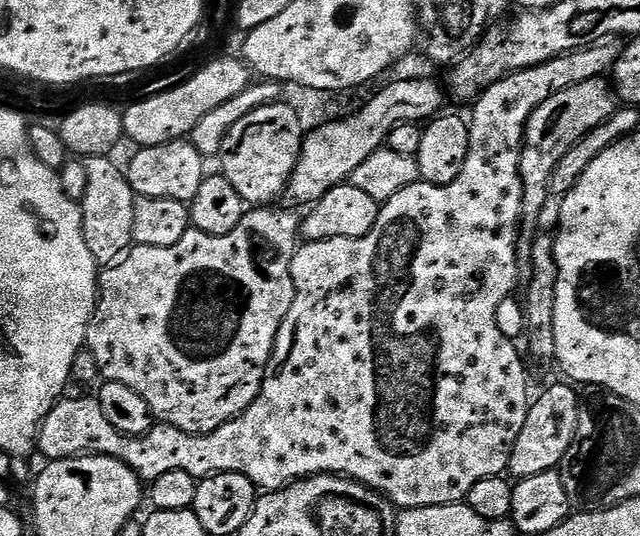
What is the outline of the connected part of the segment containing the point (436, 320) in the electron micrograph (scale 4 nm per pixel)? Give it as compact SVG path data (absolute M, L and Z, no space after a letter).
M608 37L608 38L606 38L606 40L604 40L604 41L598 41L598 42L596 42L596 43L595 43L595 44L594 44L594 45L586 45L586 46L584 46L584 48L582 48L582 49L577 49L577 50L576 50L576 51L572 51L572 52L571 52L571 53L565 53L565 55L564 55L564 56L562 56L562 57L557 57L557 58L556 58L556 59L548 59L548 60L547 60L547 61L545 61L545 62L544 62L544 63L540 63L540 64L539 64L539 65L537 65L537 66L536 66L536 67L528 67L528 68L527 68L527 69L521 69L521 70L520 70L520 71L516 71L516 72L515 72L515 73L510 73L510 74L509 74L509 75L508 75L508 76L506 76L506 77L501 77L501 78L500 78L500 79L499 79L499 80L498 80L498 81L497 81L497 82L496 82L496 83L495 83L495 85L489 85L489 86L488 86L488 87L487 87L487 89L486 89L486 90L484 90L484 91L483 91L483 93L480 93L480 94L478 94L478 96L477 96L477 98L476 98L476 106L477 106L477 105L478 105L478 109L474 109L474 110L472 110L472 111L471 111L471 113L468 113L468 124L469 124L469 127L470 127L470 150L469 150L469 151L468 151L468 155L467 155L467 156L466 156L466 158L465 158L465 159L464 159L464 167L463 167L463 168L462 168L462 170L461 170L461 171L460 171L460 175L456 175L456 179L452 179L452 183L448 183L448 184L447 184L447 185L433 185L433 184L432 184L432 183L428 183L428 182L427 182L427 181L423 181L423 180L421 180L421 179L419 179L419 181L417 181L417 182L416 182L416 183L415 183L415 184L414 184L414 185L409 185L409 186L408 186L408 187L404 187L404 191L400 191L400 192L399 192L399 193L397 193L397 194L396 194L396 195L392 195L392 199L388 199L388 200L387 200L387 201L385 201L385 203L384 203L384 204L383 204L383 205L382 205L382 206L381 206L381 208L379 208L379 210L378 210L378 218L377 218L377 219L376 219L376 223L375 223L375 224L374 224L374 226L373 226L373 227L372 227L372 231L368 231L368 235L364 235L364 236L363 236L363 237L361 237L361 238L360 238L360 239L324 239L324 240L323 240L323 241L306 241L306 242L305 242L305 243L302 243L302 244L299 244L299 245L298 245L298 246L297 246L297 248L295 248L295 251L294 251L294 258L293 258L293 259L292 259L292 267L291 267L291 268L290 268L290 270L291 270L291 271L292 271L292 283L293 283L293 284L294 284L294 298L293 298L293 299L292 299L292 307L288 307L288 315L284 315L284 323L283 323L283 324L282 324L282 326L281 326L281 327L280 327L280 331L279 331L279 332L278 332L278 334L277 334L277 335L276 335L276 343L275 343L275 344L274 344L274 350L273 350L273 351L272 351L272 355L271 355L271 356L270 356L270 362L269 362L269 363L268 363L268 367L267 367L267 368L266 368L266 374L265 374L265 375L264 375L264 379L263 379L263 380L262 380L262 386L261 386L261 387L260 387L260 395L256 395L256 399L255 399L255 400L254 400L254 402L253 402L253 403L251 403L251 404L250 404L250 406L249 406L249 407L248 407L248 411L244 411L244 412L243 412L243 413L241 413L241 414L240 414L240 415L239 415L239 417L237 417L237 418L236 418L236 419L232 419L232 420L231 420L231 421L229 421L229 422L228 422L228 423L224 423L224 427L216 427L216 431L212 431L212 432L211 432L211 433L185 433L185 432L184 432L184 431L180 431L180 430L179 430L179 429L177 429L177 428L176 428L176 427L172 427L172 426L171 426L171 425L164 425L164 424L161 424L161 423L156 423L156 424L154 424L154 426L153 426L153 427L152 427L152 428L150 428L150 429L149 429L149 430L148 430L148 432L147 432L147 433L145 433L145 434L144 434L144 435L140 435L140 436L139 436L139 437L133 437L133 436L132 436L132 435L120 435L120 431L116 431L116 427L112 427L112 423L108 423L108 419L104 419L104 411L100 411L100 403L99 403L99 402L98 402L98 399L97 399L97 396L94 396L94 395L90 395L90 397L70 397L70 396L71 396L71 395L66 395L66 396L63 396L63 398L62 398L62 400L61 400L61 401L57 401L57 402L56 402L56 403L55 403L55 404L54 404L54 406L53 406L53 407L52 407L52 411L48 411L48 415L47 415L47 416L46 416L46 418L44 418L44 420L42 420L42 426L40 426L40 428L39 428L39 429L38 429L38 444L37 444L37 446L36 446L36 449L37 449L37 452L38 452L38 453L39 453L39 454L40 454L40 453L41 453L41 452L42 452L42 453L43 453L43 455L44 455L44 456L46 456L46 458L45 458L45 460L46 460L46 461L47 461L47 462L52 462L52 461L59 461L59 460L60 460L60 459L68 459L68 458L69 458L69 457L81 457L81 456L83 456L83 455L93 455L93 456L95 456L95 457L111 457L111 458L112 458L112 459L120 459L120 463L124 463L124 464L125 464L125 465L127 465L127 467L129 467L129 468L130 468L130 470L132 470L132 471L133 471L133 472L134 472L134 473L135 473L135 475L136 475L136 476L137 476L137 477L138 477L138 478L140 478L140 479L141 479L141 481L143 481L143 482L144 482L144 483L149 483L149 482L151 482L151 481L155 481L155 480L156 480L156 479L160 479L160 475L164 475L164 474L165 474L165 473L166 473L166 472L167 472L167 471L188 471L188 475L192 475L192 476L193 476L193 477L196 477L196 478L199 478L199 479L201 479L201 478L203 478L203 477L208 477L208 476L210 476L210 474L211 474L211 473L239 473L239 474L240 474L240 475L244 475L244 476L245 476L245 477L247 477L247 478L248 478L248 479L252 479L252 483L253 483L253 484L254 484L254 485L256 485L256 486L258 486L258 488L259 488L259 490L262 490L262 491L273 491L273 490L276 490L276 489L285 489L285 488L286 488L286 486L287 486L287 485L292 485L292 484L294 484L294 482L296 482L296 481L301 481L301 480L302 480L302 478L303 478L303 477L321 477L321 476L323 476L323 475L341 475L341 476L344 476L344 477L348 477L348 478L351 478L351 479L353 479L353 480L356 480L356 481L358 481L358 482L360 482L360 484L362 484L362 485L366 485L366 486L367 486L367 487L368 487L368 488L369 488L369 489L375 489L375 491L377 491L377 493L381 493L381 494L382 494L382 496L383 496L383 497L385 497L385 498L386 498L386 500L387 500L387 501L389 501L389 502L390 502L390 504L391 504L391 505L393 505L393 506L395 506L395 507L397 507L397 508L398 508L398 509L399 509L399 510L403 510L403 509L419 509L419 508L420 508L420 507L432 507L432 506L433 506L433 505L457 505L457 504L459 504L459 503L462 503L462 502L465 502L465 499L466 499L466 496L467 496L467 495L468 495L468 491L472 491L472 487L476 487L476 483L480 483L480 479L488 479L488 478L489 478L489 477L500 477L500 476L503 476L503 474L505 474L505 473L506 473L506 472L507 472L507 470L509 470L509 467L510 467L510 456L511 456L511 455L512 455L512 447L516 447L516 439L517 439L517 438L518 438L518 436L520 436L520 427L524 427L524 419L528 419L528 411L529 411L529 410L530 410L530 407L531 407L531 404L532 404L532 392L531 392L531 393L530 393L530 389L529 389L529 387L528 387L528 386L526 386L526 369L525 369L525 367L524 367L524 366L522 366L522 357L523 357L523 354L522 354L522 353L521 353L521 352L520 352L520 349L519 349L519 353L520 353L520 354L518 354L518 349L517 349L517 347L516 347L516 346L518 346L518 345L517 345L517 344L515 344L515 342L514 342L514 341L513 341L513 340L510 340L510 339L508 339L508 338L506 338L506 337L505 337L505 335L504 335L504 334L503 334L503 332L501 332L501 331L500 331L500 329L499 329L499 328L498 328L498 326L497 326L497 323L496 323L496 313L497 313L497 311L498 311L498 309L499 309L499 308L500 308L500 303L502 303L502 302L503 302L503 301L505 301L505 299L506 299L506 297L508 297L508 296L511 296L511 294L513 294L513 293L514 293L514 292L515 292L515 291L514 291L514 290L513 290L513 289L514 289L514 284L516 284L516 283L517 283L517 281L518 281L518 268L520 268L520 262L519 262L519 259L518 259L518 242L519 242L519 240L520 240L520 234L518 234L518 229L519 229L519 230L520 230L520 222L521 222L521 220L522 220L522 180L521 180L521 179L520 179L520 155L521 155L521 154L522 154L522 142L523 142L523 141L525 141L525 139L526 139L526 124L527 124L527 123L528 123L528 119L529 119L529 118L530 118L530 116L531 116L531 115L532 115L532 111L536 111L536 107L540 107L540 103L544 103L544 102L545 102L545 101L546 101L546 100L547 100L547 99L548 99L548 98L549 98L549 97L550 97L550 96L552 96L552 94L553 94L553 93L559 93L559 92L560 92L560 91L564 91L564 90L565 90L565 89L567 89L567 88L568 88L568 87L572 87L572 86L573 86L573 85L575 85L575 84L576 84L576 83L584 83L584 82L585 82L585 81L592 81L592 80L595 80L595 79L598 79L598 78L601 78L601 77L602 77L602 76L603 76L603 75L604 75L604 74L607 74L607 73L608 73L608 72L609 72L609 71L610 71L610 70L611 70L611 69L612 69L612 68L613 68L613 65L614 65L614 63L615 63L615 61L616 61L616 59L617 59L617 58L618 58L618 57L619 57L619 55L620 55L620 54L621 54L621 53L622 53L622 51L623 51L623 48L624 48L624 45L623 45L623 42L622 42L622 41L621 41L621 40L619 40L619 38L617 38L617 37Z

